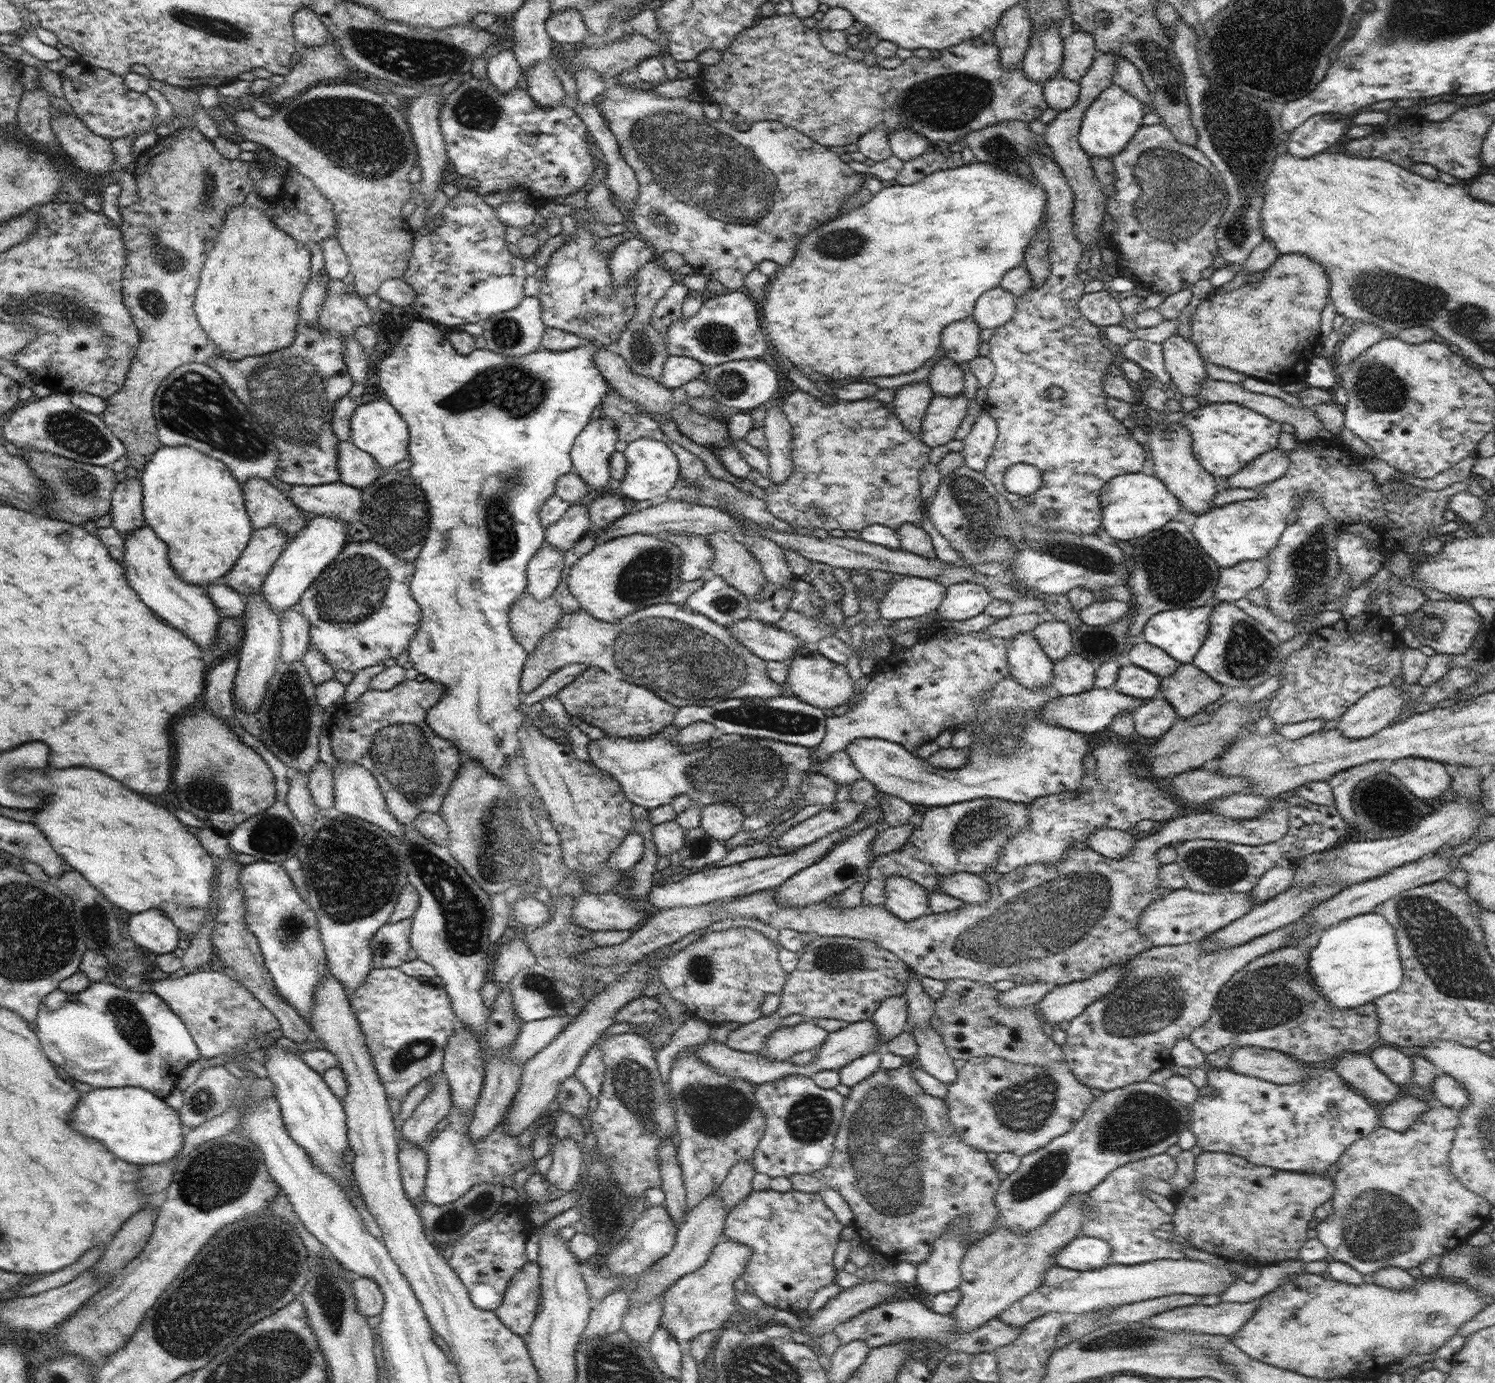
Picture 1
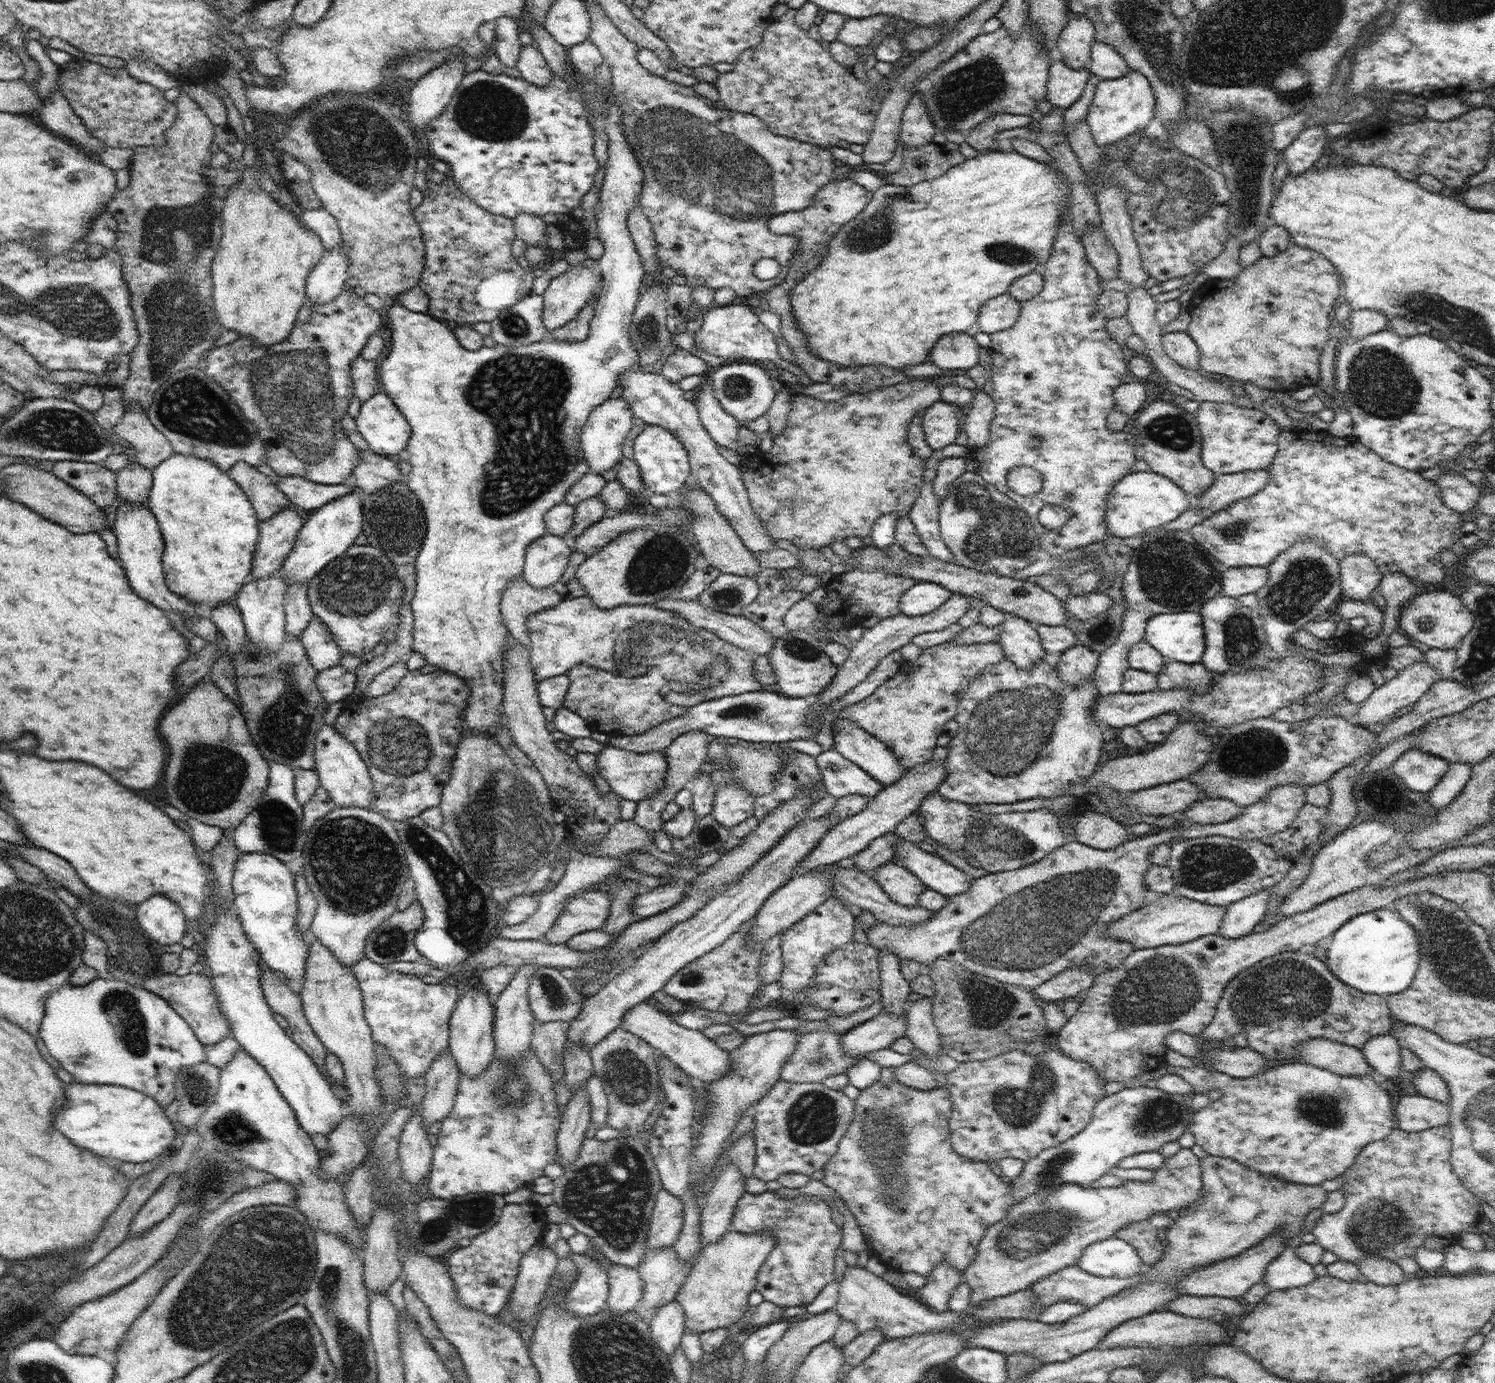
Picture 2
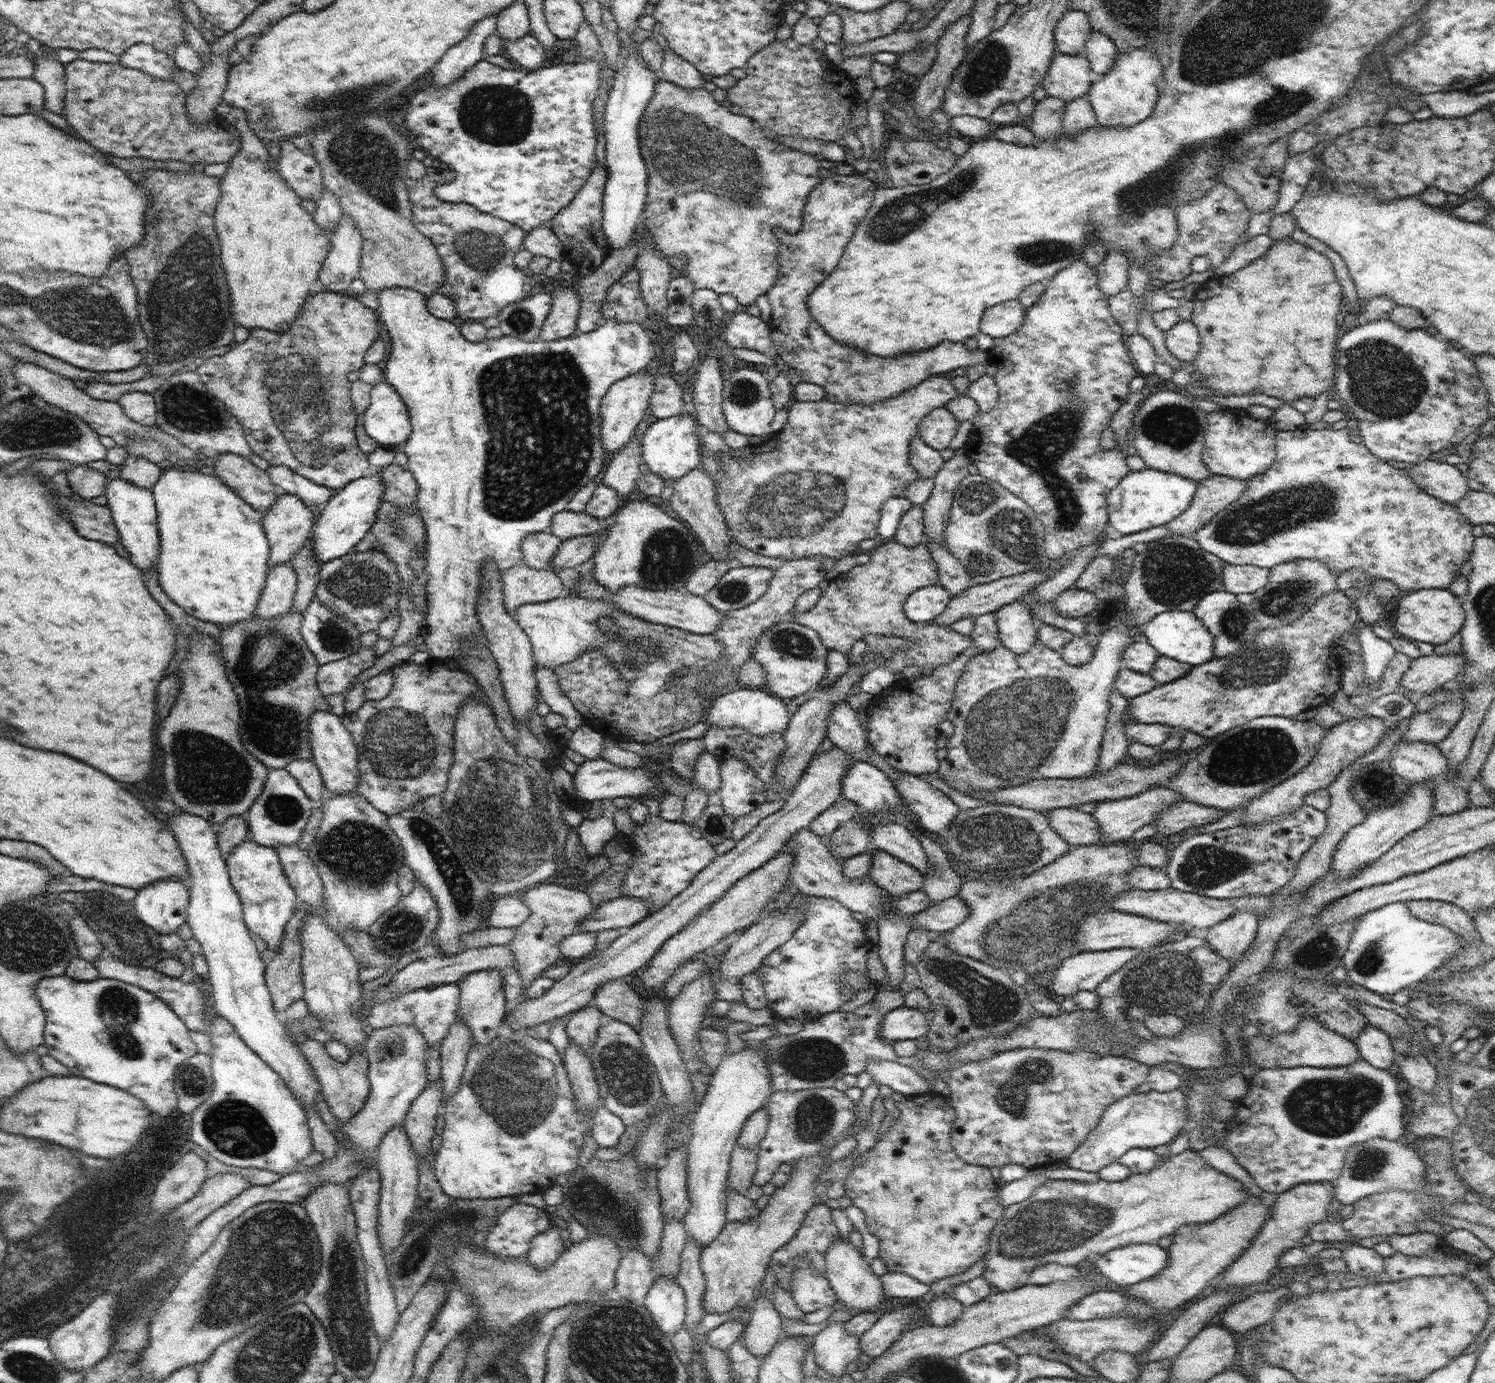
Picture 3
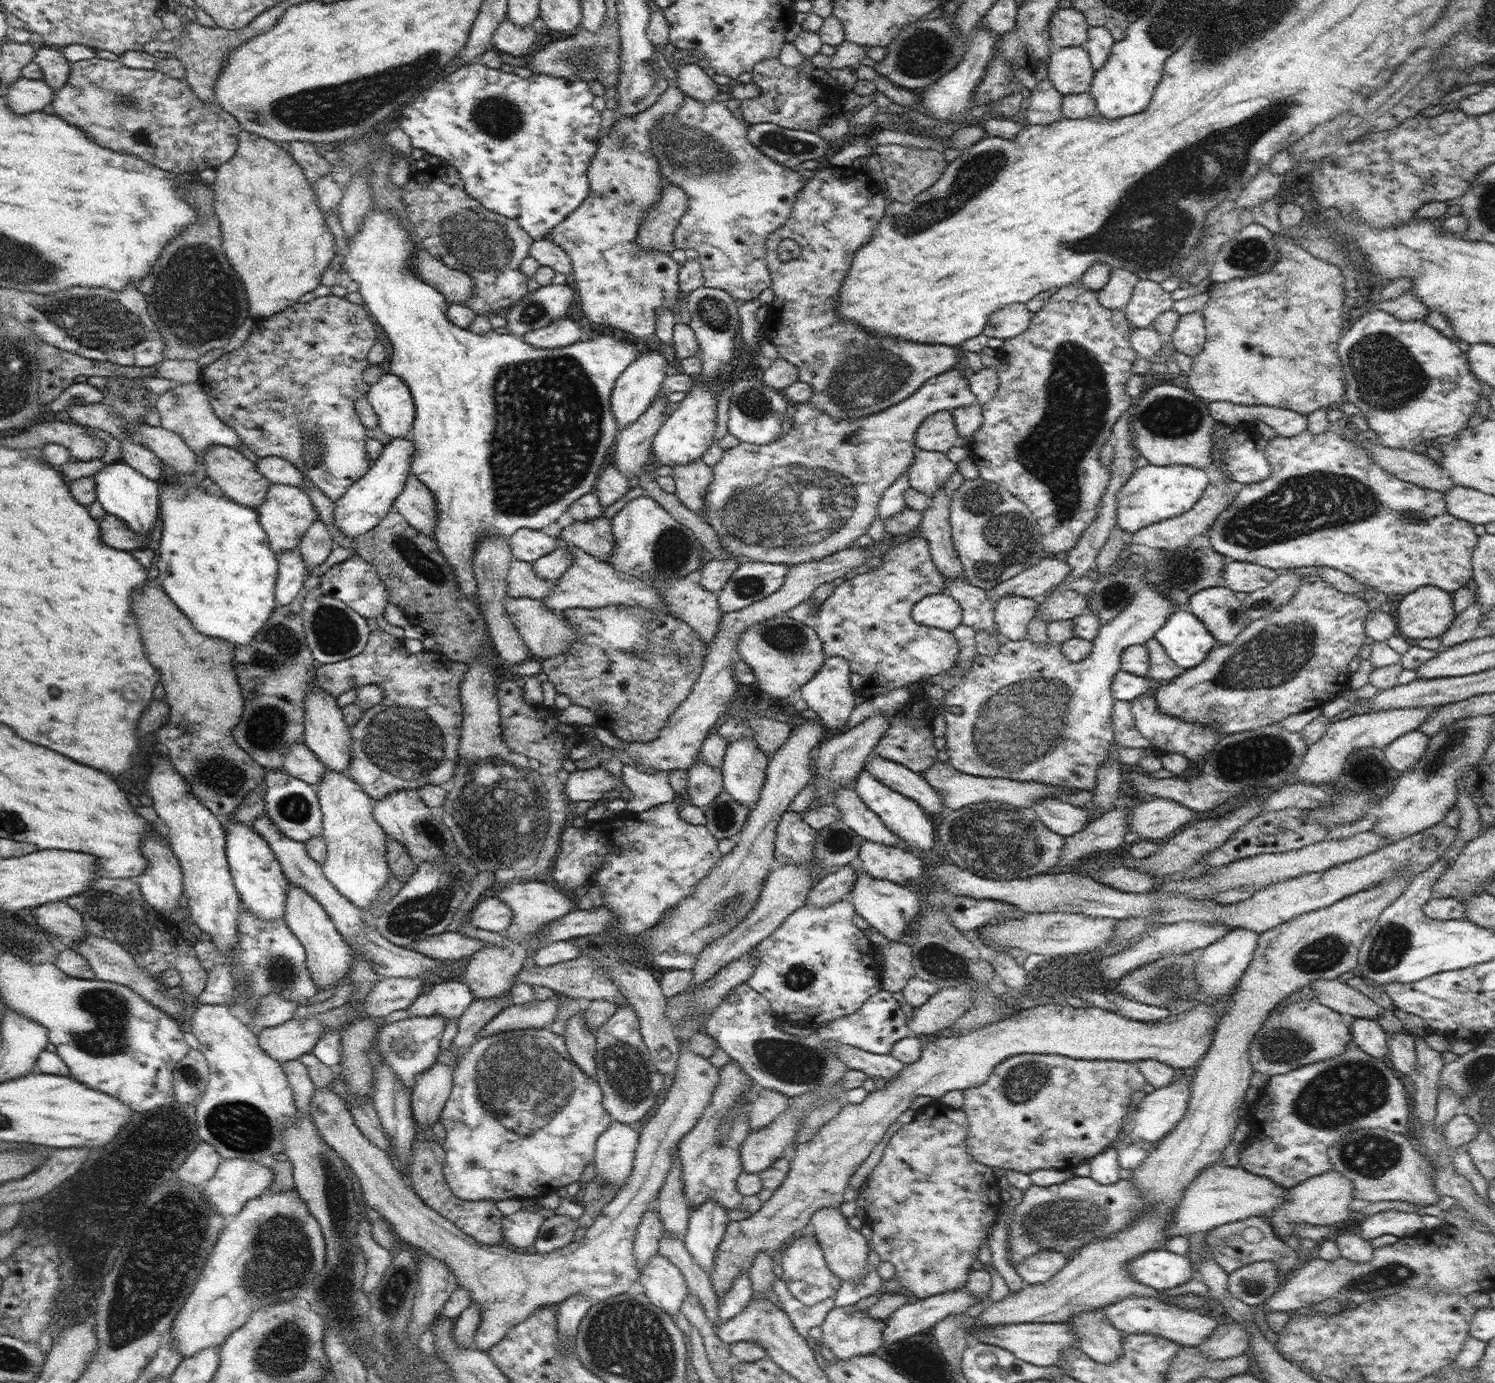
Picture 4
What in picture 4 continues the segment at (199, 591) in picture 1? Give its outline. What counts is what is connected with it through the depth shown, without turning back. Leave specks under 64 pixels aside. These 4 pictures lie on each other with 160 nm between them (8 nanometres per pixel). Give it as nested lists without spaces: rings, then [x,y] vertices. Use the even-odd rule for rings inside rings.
[[[123,461],[105,464],[94,476],[97,500],[106,513],[116,515],[134,532],[150,536],[158,516],[161,482],[148,480],[140,473]]]

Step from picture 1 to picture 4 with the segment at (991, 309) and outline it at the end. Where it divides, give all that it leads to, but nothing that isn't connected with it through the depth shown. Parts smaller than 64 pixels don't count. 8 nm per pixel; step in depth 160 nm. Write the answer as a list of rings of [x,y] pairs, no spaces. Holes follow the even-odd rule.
[[[1014,302],[989,315],[988,326],[984,327],[983,334],[1003,341],[1014,338],[1029,327],[1033,315],[1025,303]]]

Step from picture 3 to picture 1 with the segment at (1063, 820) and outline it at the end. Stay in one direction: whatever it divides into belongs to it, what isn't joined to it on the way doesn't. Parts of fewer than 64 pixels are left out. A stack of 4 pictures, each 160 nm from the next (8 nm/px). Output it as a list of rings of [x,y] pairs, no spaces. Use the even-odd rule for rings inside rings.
[[[1100,827],[1089,836],[1087,844],[1098,854],[1108,858],[1121,859],[1127,857],[1135,845],[1136,840],[1132,835],[1133,831]]]

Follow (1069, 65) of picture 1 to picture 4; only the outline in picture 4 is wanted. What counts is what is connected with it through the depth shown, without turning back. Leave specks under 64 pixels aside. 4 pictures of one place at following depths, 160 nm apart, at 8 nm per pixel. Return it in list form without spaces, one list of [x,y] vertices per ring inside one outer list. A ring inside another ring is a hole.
[[[1058,9],[1049,24],[1050,42],[1054,48],[1082,45],[1088,40],[1089,24],[1078,10]]]

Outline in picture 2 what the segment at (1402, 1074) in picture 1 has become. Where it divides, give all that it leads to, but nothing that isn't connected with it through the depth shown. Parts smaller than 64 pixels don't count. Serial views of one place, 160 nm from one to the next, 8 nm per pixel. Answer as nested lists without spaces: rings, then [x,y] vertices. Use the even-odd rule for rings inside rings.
[[[1390,1032],[1370,1038],[1364,1044],[1362,1051],[1368,1064],[1381,1079],[1399,1075],[1401,1069],[1400,1045]]]

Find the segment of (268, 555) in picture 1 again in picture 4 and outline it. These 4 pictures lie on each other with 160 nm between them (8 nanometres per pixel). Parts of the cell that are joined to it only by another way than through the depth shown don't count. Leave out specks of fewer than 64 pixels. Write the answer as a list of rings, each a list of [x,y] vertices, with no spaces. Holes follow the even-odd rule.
[[[272,484],[266,493],[264,502],[257,508],[258,520],[265,530],[272,552],[277,556],[297,550],[298,541],[316,520],[317,509],[312,505],[305,490],[288,484]]]

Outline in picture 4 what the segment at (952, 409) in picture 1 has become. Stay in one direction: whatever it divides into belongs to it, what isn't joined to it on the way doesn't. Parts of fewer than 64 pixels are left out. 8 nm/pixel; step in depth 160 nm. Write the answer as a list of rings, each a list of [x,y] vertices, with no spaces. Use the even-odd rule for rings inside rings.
[[[940,410],[923,420],[915,438],[915,445],[920,449],[940,453],[946,453],[959,442],[955,420],[949,410]]]

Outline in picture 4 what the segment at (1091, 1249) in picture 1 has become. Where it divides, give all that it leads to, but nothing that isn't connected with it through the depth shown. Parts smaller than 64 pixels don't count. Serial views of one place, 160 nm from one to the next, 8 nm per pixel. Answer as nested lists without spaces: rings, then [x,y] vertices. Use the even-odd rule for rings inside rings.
[[[1167,1249],[1149,1250],[1146,1254],[1141,1254],[1131,1262],[1129,1271],[1136,1280],[1157,1291],[1176,1288],[1195,1277],[1188,1256]]]

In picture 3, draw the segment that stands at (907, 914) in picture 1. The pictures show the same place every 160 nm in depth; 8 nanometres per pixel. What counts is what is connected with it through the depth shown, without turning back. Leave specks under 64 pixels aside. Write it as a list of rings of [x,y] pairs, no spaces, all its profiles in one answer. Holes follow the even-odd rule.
[[[874,849],[869,875],[894,898],[902,898],[910,891],[922,889],[925,879],[916,867],[882,849]]]

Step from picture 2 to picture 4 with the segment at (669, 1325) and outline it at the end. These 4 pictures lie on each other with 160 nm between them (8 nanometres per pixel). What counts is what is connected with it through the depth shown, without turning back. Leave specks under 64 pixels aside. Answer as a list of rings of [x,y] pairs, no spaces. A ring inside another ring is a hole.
[[[656,1253],[643,1268],[638,1280],[649,1301],[664,1309],[676,1321],[678,1311],[689,1294],[689,1288],[680,1269]]]

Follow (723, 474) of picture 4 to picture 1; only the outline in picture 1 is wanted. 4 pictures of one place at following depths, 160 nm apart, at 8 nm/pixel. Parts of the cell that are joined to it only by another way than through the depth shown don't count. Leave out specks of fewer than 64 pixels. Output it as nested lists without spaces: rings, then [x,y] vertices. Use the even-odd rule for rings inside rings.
[[[794,389],[794,394],[790,396],[787,394],[786,403],[783,404],[782,408],[786,418],[789,420],[791,425],[792,434],[792,463],[794,467],[788,480],[782,482],[782,484],[772,484],[770,488],[764,488],[766,496],[764,496],[764,501],[768,512],[771,512],[775,517],[788,522],[792,527],[804,527],[809,530],[813,528],[824,528],[824,530],[836,530],[836,528],[843,530],[856,530],[860,532],[864,530],[867,526],[873,524],[881,524],[894,530],[897,530],[899,526],[906,523],[914,523],[921,525],[921,521],[924,518],[922,511],[922,494],[919,482],[919,472],[924,465],[928,465],[929,455],[931,449],[921,440],[920,437],[912,435],[910,431],[906,430],[900,419],[896,417],[894,412],[889,412],[888,405],[879,401],[874,397],[867,397],[857,401],[840,401],[837,400],[834,404],[829,404],[826,401],[822,401],[816,398],[808,392]]]

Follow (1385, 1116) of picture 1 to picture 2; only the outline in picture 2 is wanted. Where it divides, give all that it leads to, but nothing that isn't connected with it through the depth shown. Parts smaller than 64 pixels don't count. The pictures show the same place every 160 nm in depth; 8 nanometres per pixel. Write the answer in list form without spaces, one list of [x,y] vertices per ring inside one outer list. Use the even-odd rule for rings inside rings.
[[[1401,1096],[1395,1104],[1397,1127],[1406,1132],[1420,1132],[1436,1126],[1446,1126],[1450,1122],[1451,1108],[1448,1103],[1441,1103],[1422,1096]]]

